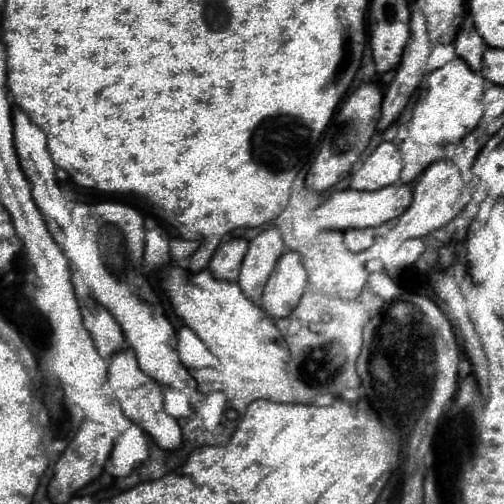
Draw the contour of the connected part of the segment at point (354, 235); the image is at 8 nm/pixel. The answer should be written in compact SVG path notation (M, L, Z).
M366 227L366 229L346 229L344 231L344 243L350 251L364 251L374 243L374 229Z

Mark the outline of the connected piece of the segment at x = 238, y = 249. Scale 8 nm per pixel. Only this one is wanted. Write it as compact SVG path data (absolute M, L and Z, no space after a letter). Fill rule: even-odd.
M234 237L216 249L216 253L210 259L208 269L220 279L236 281L240 275L240 265L246 251L248 251L248 239Z

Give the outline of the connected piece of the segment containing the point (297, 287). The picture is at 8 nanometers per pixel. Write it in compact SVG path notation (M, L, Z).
M284 251L274 273L264 285L262 307L274 319L288 317L306 289L308 277L298 251Z

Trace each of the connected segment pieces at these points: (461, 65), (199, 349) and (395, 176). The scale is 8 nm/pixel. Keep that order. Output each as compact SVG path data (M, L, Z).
M460 57L432 71L426 77L426 85L422 87L420 97L414 105L414 113L408 123L410 137L420 145L458 143L464 135L468 135L480 123L484 115L482 95L486 85L488 83L482 77L482 73L470 69L470 65Z
M182 327L178 331L178 347L176 347L176 351L178 351L178 357L180 357L184 367L190 367L190 369L218 367L216 357L206 349L206 345L198 339L198 335L188 327Z
M380 143L374 153L364 161L360 169L352 173L352 189L358 191L376 191L380 187L400 181L402 171L402 153L394 143Z

